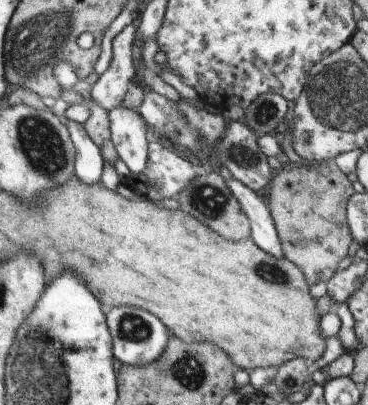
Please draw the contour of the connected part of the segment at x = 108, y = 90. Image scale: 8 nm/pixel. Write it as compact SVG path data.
M126 25L112 41L114 59L104 75L99 76L98 81L92 85L91 99L94 103L102 105L106 111L122 105L132 79L136 78L134 67L134 35L136 25Z

